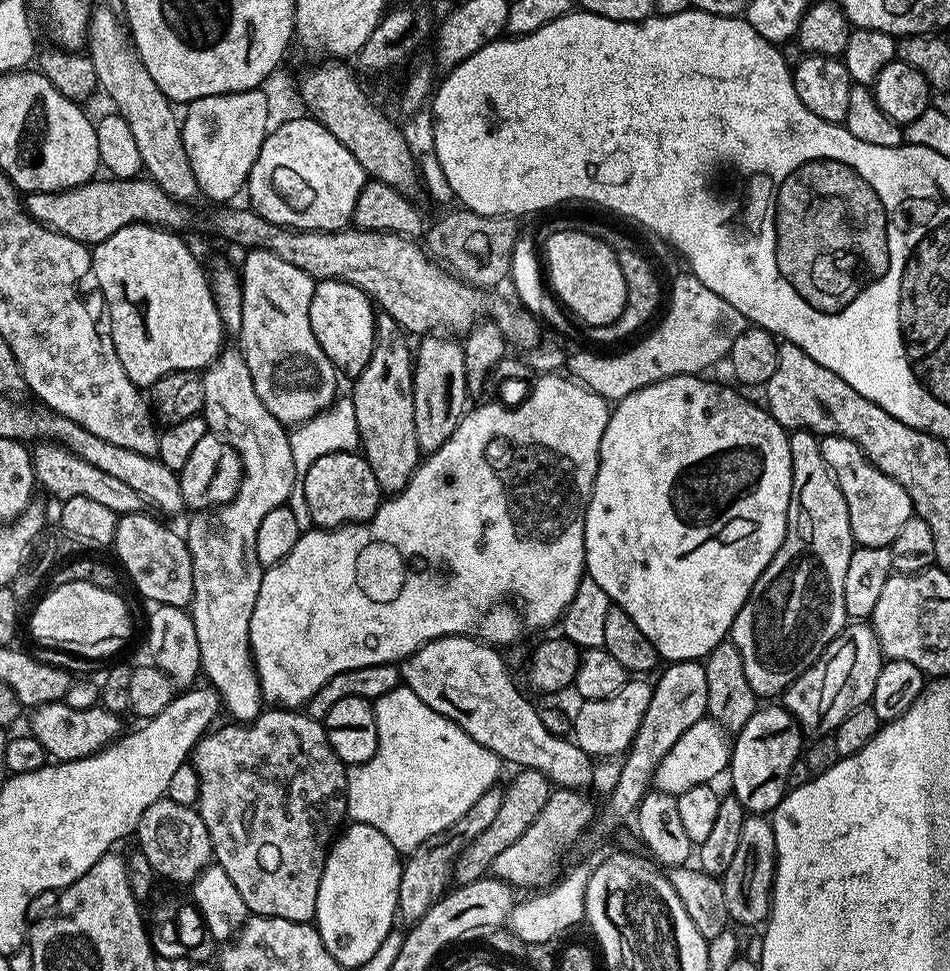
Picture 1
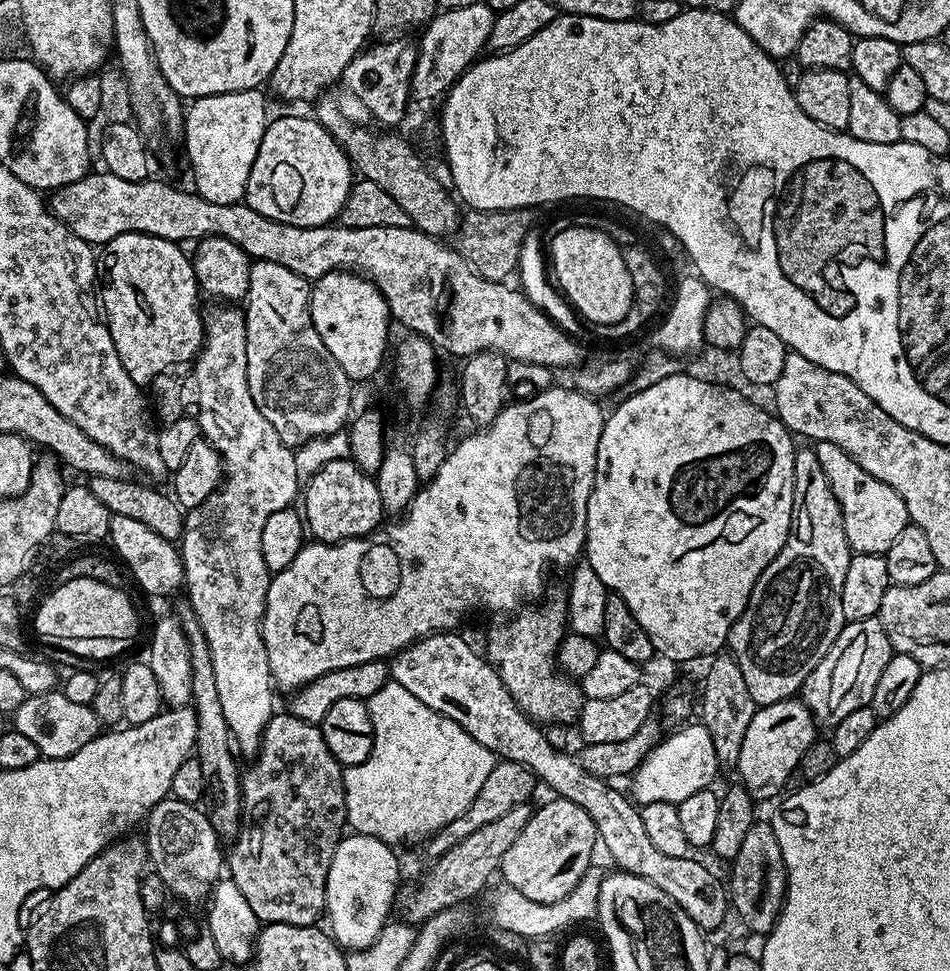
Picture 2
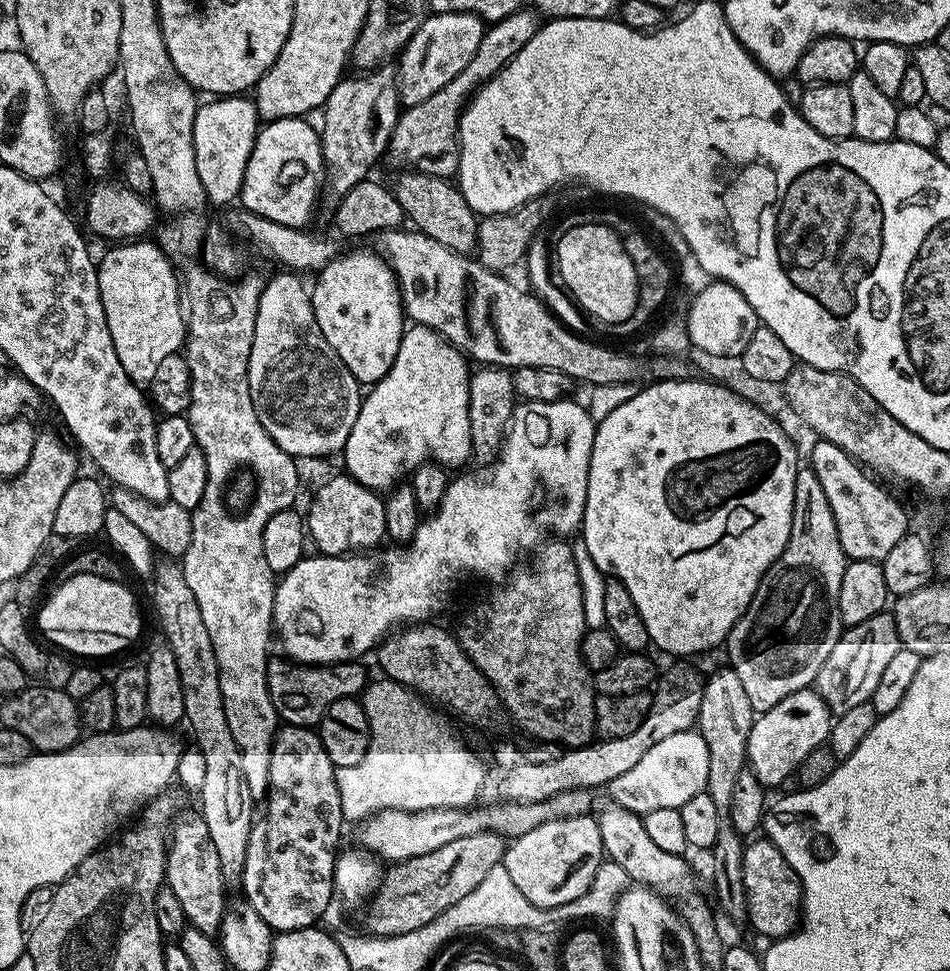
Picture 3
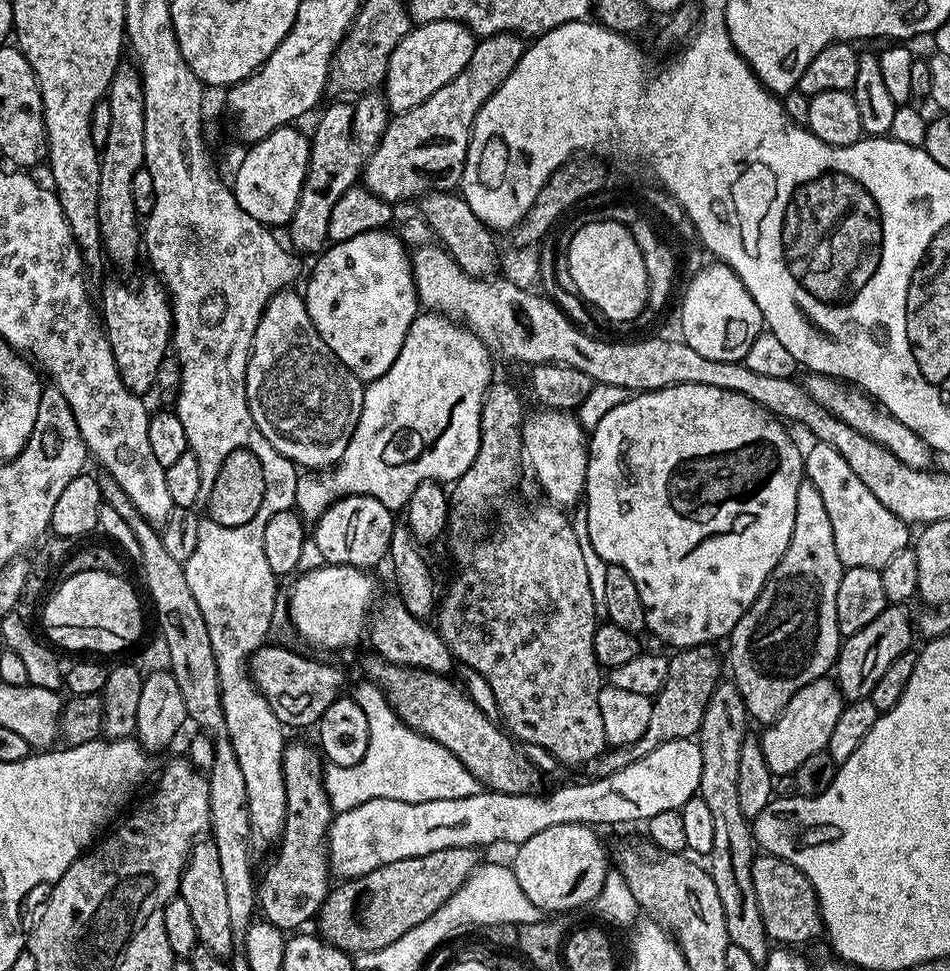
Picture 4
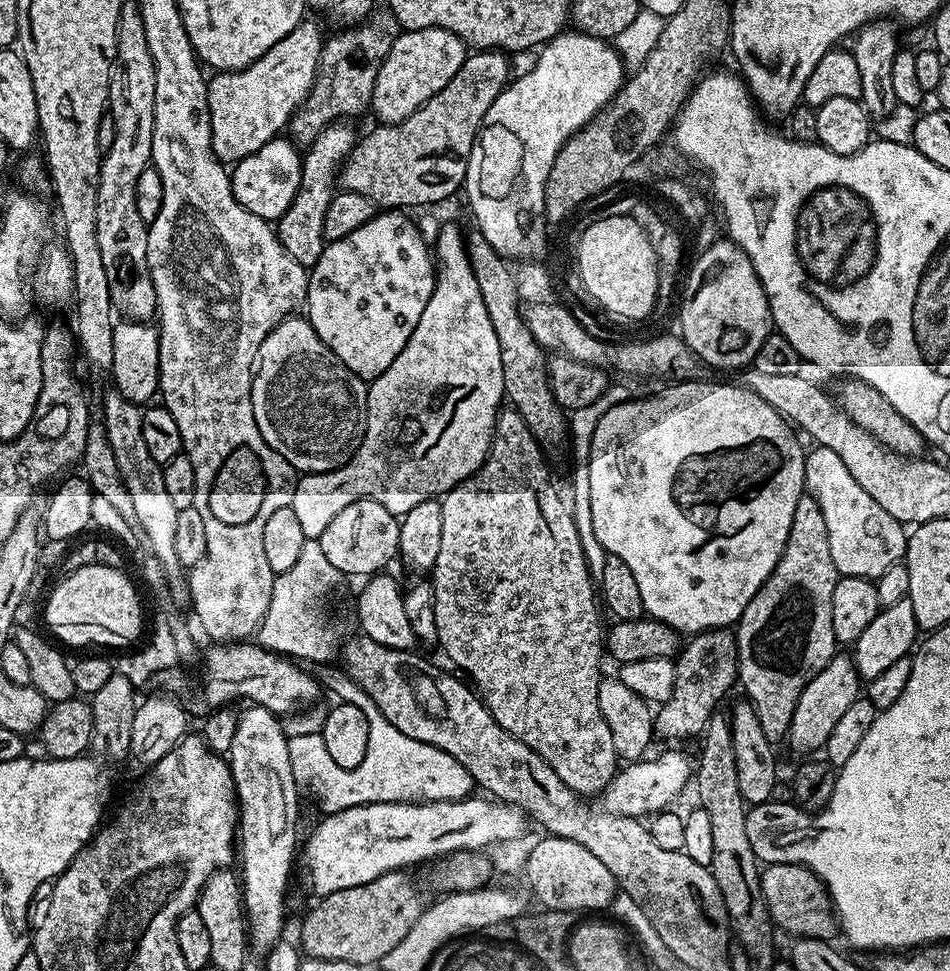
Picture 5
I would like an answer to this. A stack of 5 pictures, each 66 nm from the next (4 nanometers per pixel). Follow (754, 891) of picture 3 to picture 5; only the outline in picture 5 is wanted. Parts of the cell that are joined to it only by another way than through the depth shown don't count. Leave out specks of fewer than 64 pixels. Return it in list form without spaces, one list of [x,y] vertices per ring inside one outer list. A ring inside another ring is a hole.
[[[770,864],[760,873],[760,885],[762,894],[766,898],[768,913],[773,925],[781,933],[789,932],[789,937],[818,938],[819,940],[831,941],[832,935],[838,932],[838,917],[834,911],[834,903],[829,895],[829,888],[824,881],[805,864]]]

